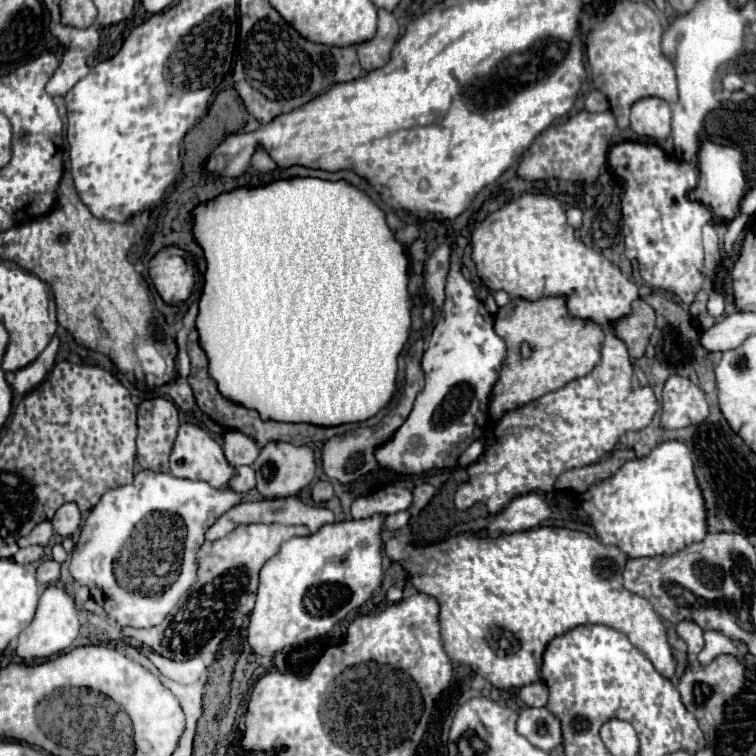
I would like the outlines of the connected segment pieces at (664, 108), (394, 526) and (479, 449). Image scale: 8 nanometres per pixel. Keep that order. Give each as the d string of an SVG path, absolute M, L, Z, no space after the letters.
M643 98L631 108L631 130L661 144L671 134L671 106L661 98Z
M407 510L397 512L397 514L389 514L389 516L385 516L385 520L383 520L383 530L395 532L395 530L403 528L403 526L407 524L407 520L409 520L409 512L407 512Z
M473 442L473 444L463 452L463 460L465 460L465 464L469 464L469 462L475 462L481 454L483 454L483 442Z

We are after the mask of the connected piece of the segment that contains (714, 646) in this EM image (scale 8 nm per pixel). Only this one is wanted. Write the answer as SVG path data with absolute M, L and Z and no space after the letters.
M705 632L705 648L699 654L699 662L709 664L719 654L733 654L739 660L743 660L743 656L747 654L747 646L743 642L723 636L719 632Z

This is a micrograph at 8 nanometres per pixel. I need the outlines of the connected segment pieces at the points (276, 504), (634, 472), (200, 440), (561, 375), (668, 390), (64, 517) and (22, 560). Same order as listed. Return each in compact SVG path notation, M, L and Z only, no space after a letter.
M287 498L287 500L261 500L261 502L241 502L227 510L223 516L217 518L217 522L207 530L205 540L219 540L221 536L229 534L233 528L241 524L259 524L259 522L277 522L277 524L289 524L289 526L307 526L311 532L317 532L323 524L335 522L333 512L327 510L325 506L315 506L315 504L305 504L297 498Z
M669 440L647 456L627 460L611 478L595 482L591 490L605 494L599 508L591 510L587 494L579 494L591 524L605 546L617 546L629 558L671 556L681 548L705 538L705 502L693 474L693 460L685 444Z
M181 424L171 458L171 474L177 478L187 478L187 480L201 480L211 484L213 488L225 488L227 482L231 480L231 476L235 474L235 470L227 464L225 456L223 456L223 448L209 436L209 432L201 430L195 424Z
M559 296L557 298L541 298L537 302L515 300L511 310L509 310L509 304L499 308L499 312L495 314L495 332L507 344L507 358L505 358L503 368L499 372L499 380L495 382L493 392L491 392L491 402L489 402L489 422L491 422L491 426L495 426L509 410L521 408L521 406L553 392L553 390L563 388L567 382L585 376L601 360L599 344L603 340L603 330L589 320L567 318L565 298L559 298Z
M671 376L665 382L663 394L663 428L685 428L691 424L699 424L707 418L709 406L705 400L705 392L691 384L691 380L683 376Z
M63 504L55 516L53 516L53 530L55 534L59 534L61 538L67 538L67 536L73 536L79 526L81 526L81 512L77 508L77 504Z
M27 546L27 548L21 548L13 560L19 562L19 564L31 564L31 562L37 562L43 558L43 546Z

